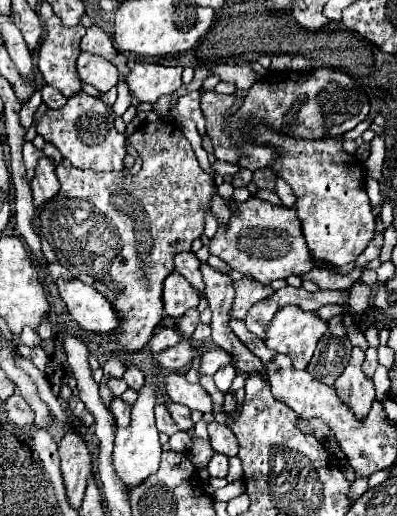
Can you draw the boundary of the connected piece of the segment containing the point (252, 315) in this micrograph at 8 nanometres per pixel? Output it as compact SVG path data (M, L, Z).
M270 300L256 302L256 304L248 310L248 314L246 314L246 318L244 318L246 328L248 328L254 336L264 338L264 336L266 336L266 326L268 326L268 322L274 318L276 310L278 310L278 306L274 306L274 302L270 302Z

